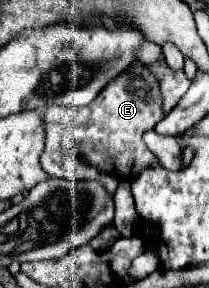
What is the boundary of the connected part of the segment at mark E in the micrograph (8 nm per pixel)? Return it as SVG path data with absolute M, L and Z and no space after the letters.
M132 63L126 71L114 77L100 95L84 107L50 106L45 114L45 131L48 125L58 125L62 147L72 151L82 161L92 163L104 173L124 181L134 181L140 171L158 163L154 153L142 141L142 135L164 117L160 83L144 63Z

